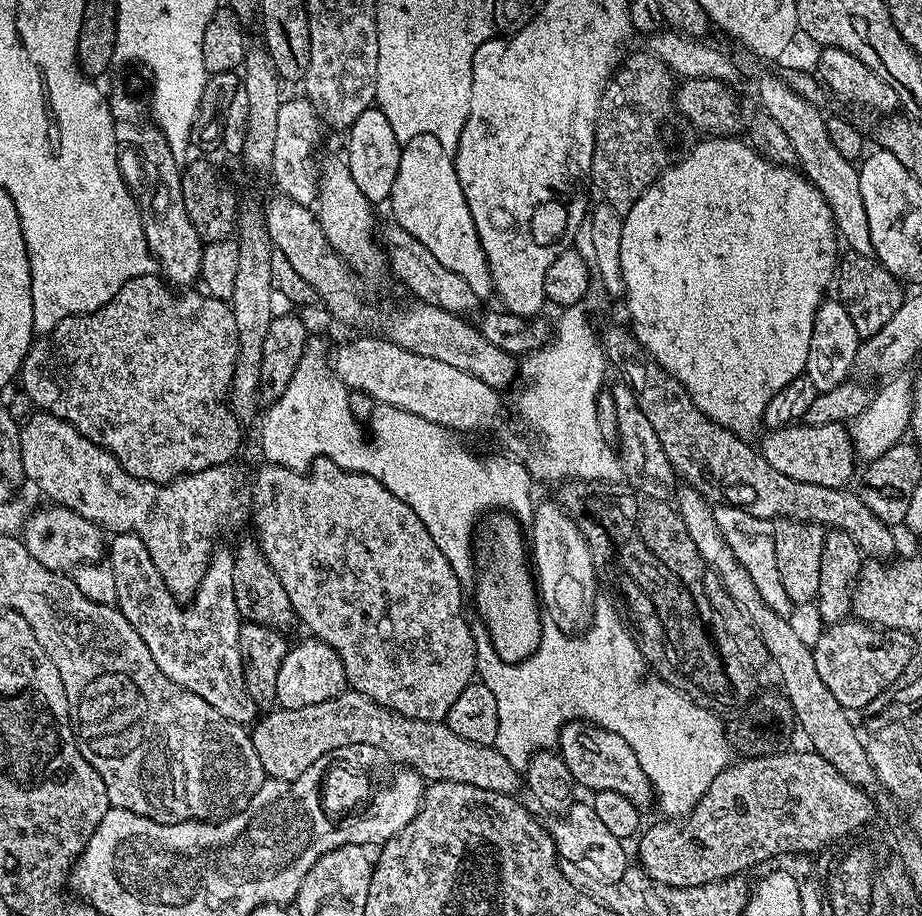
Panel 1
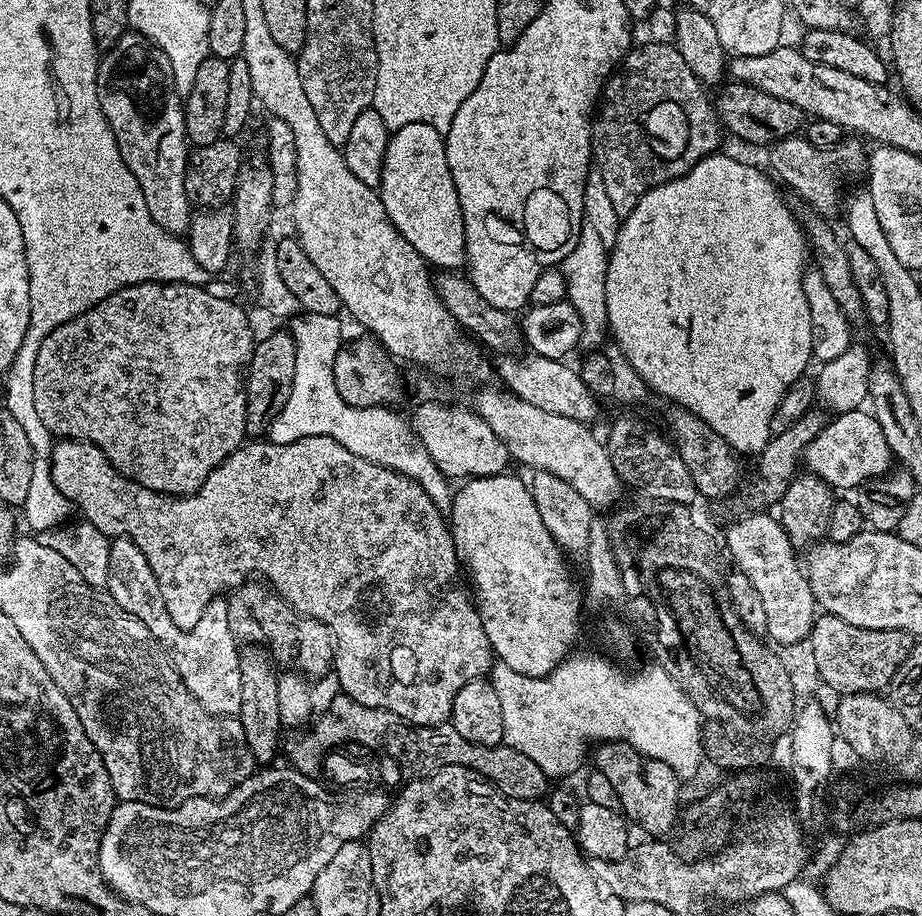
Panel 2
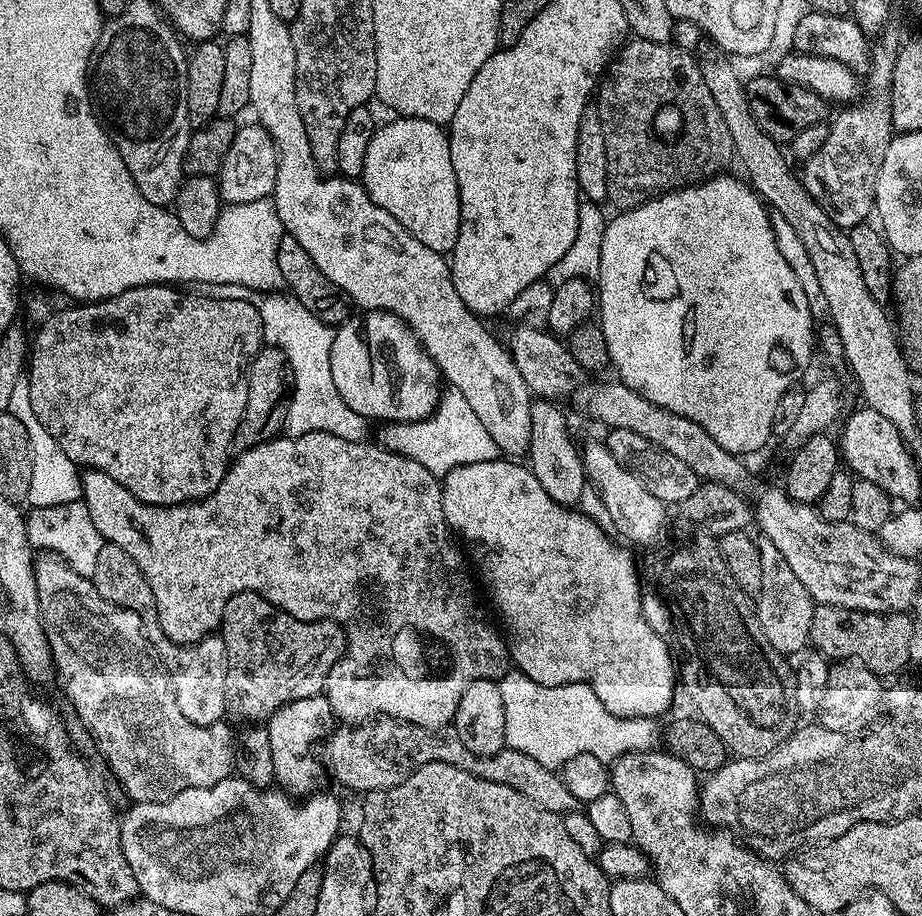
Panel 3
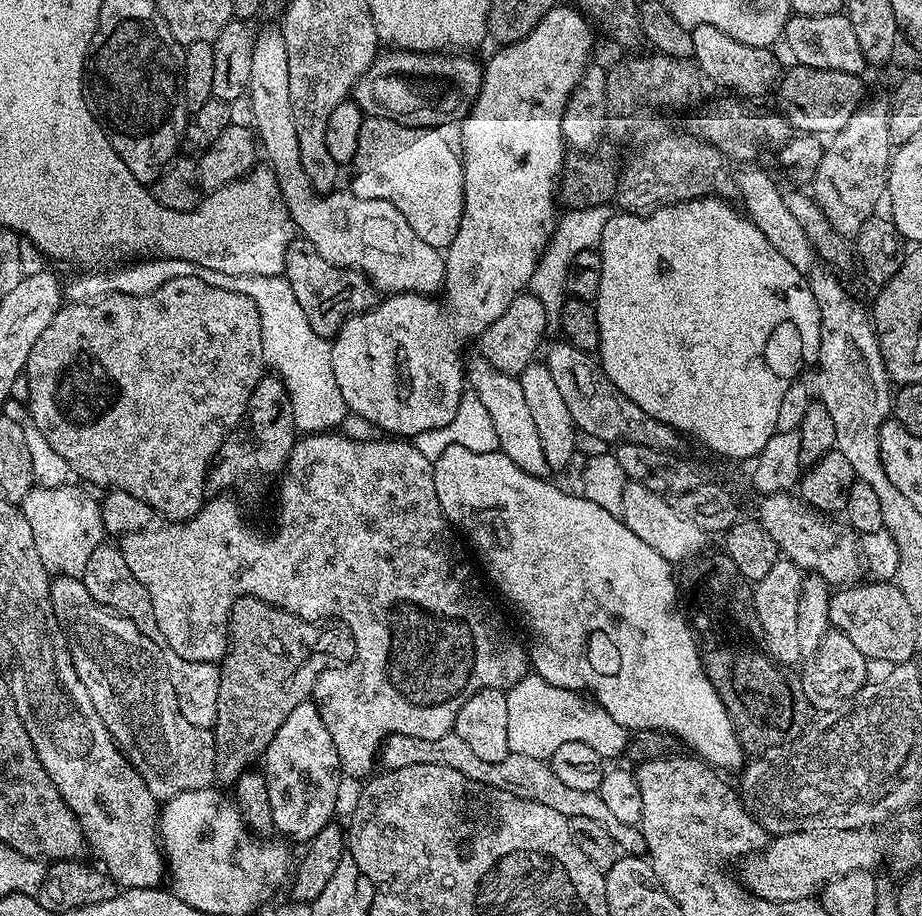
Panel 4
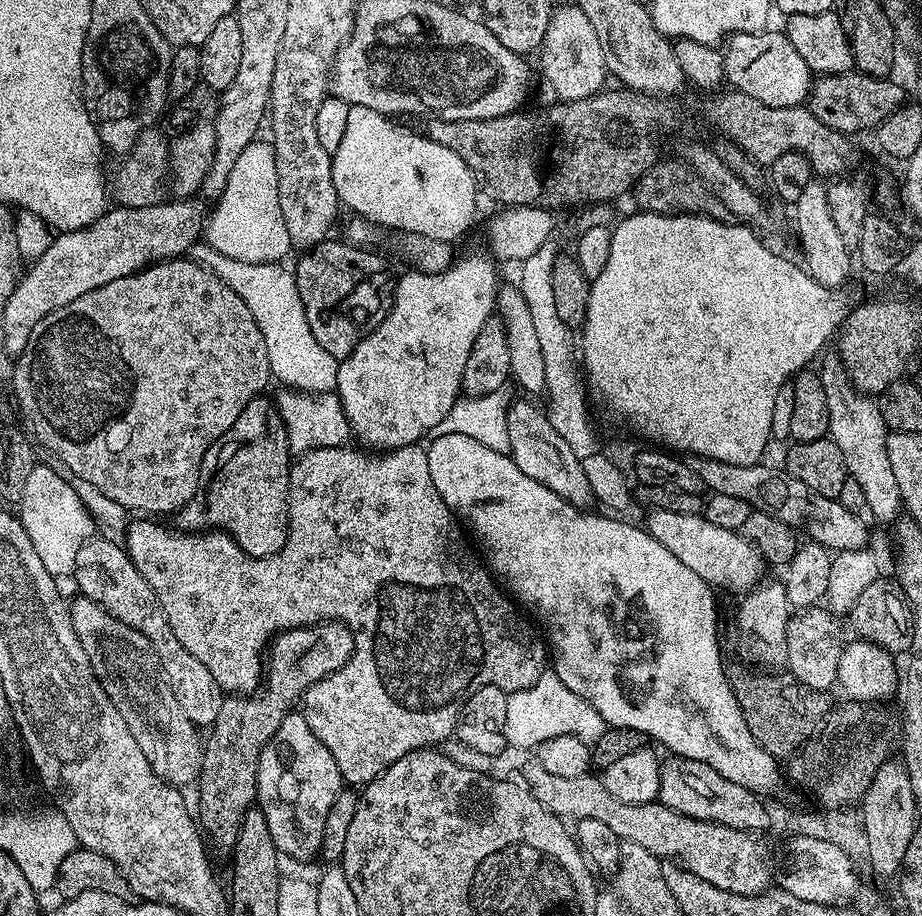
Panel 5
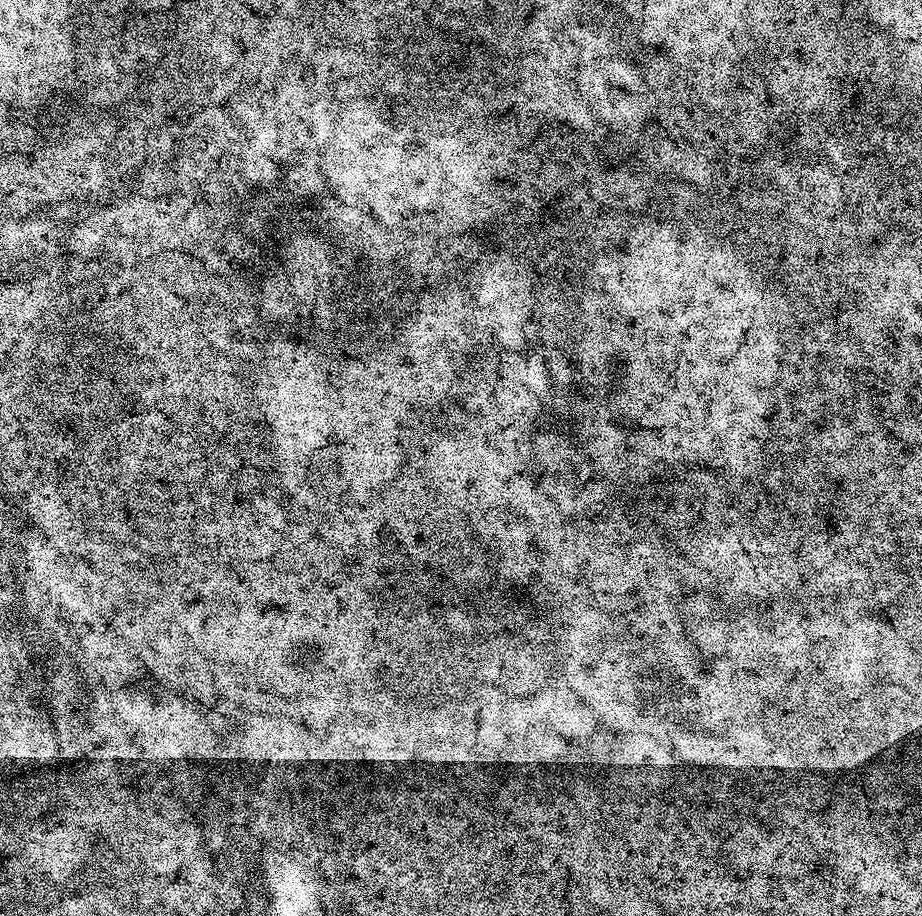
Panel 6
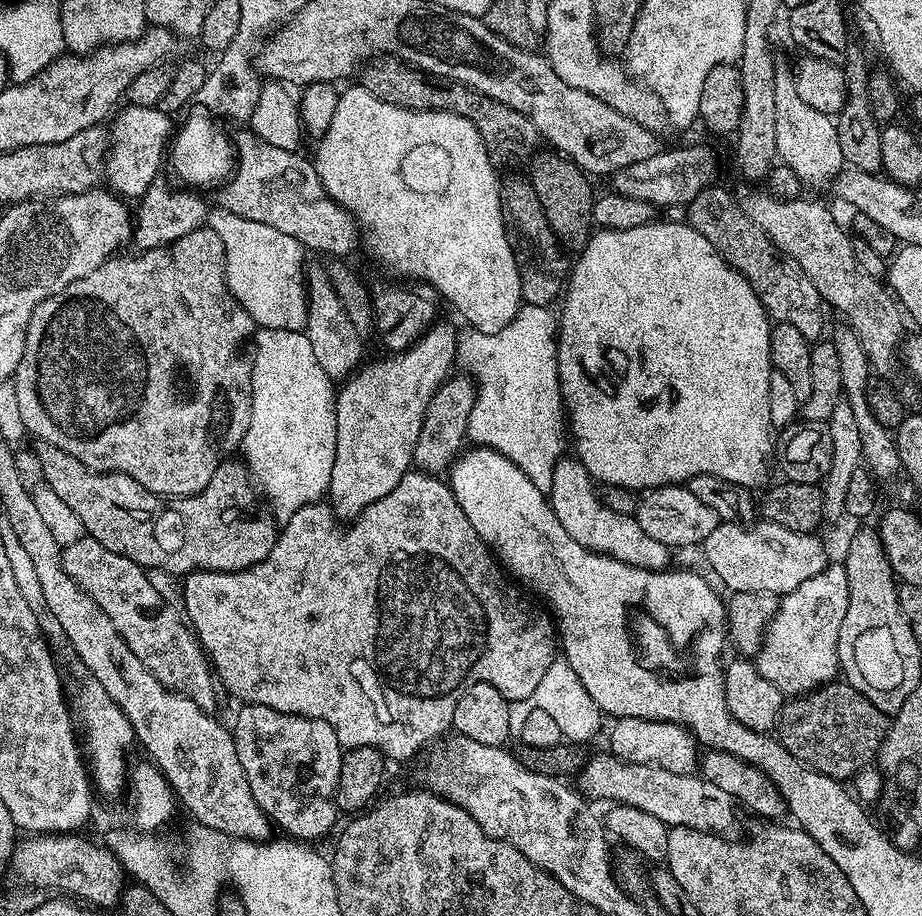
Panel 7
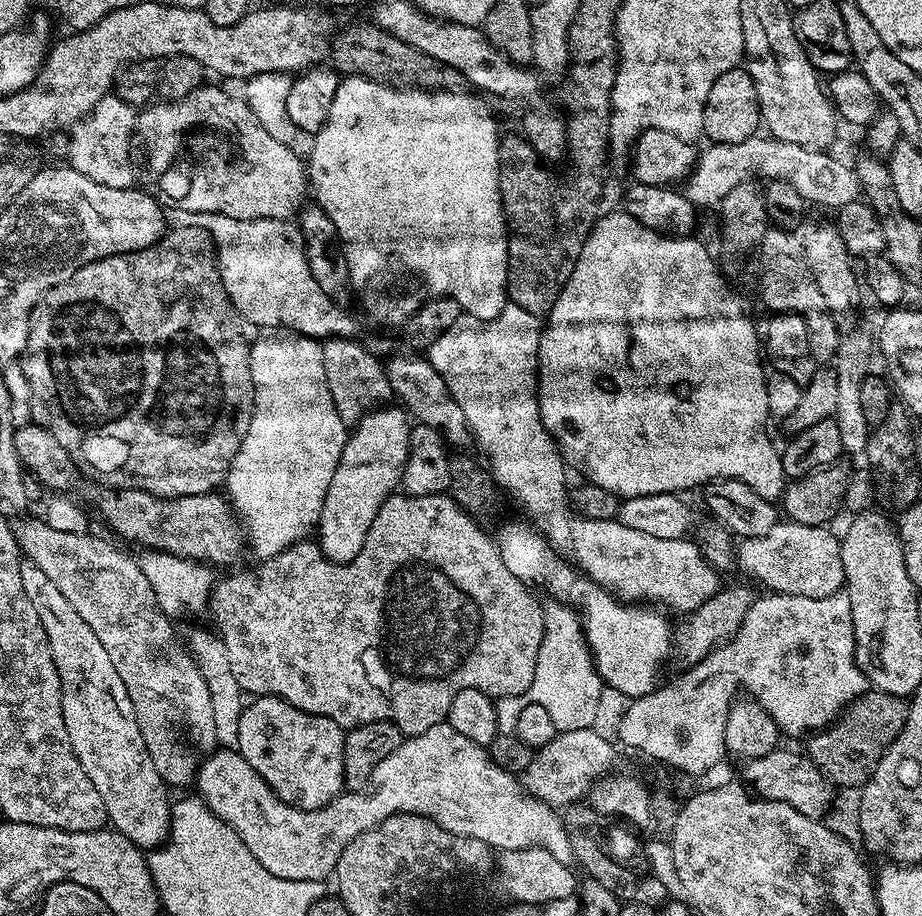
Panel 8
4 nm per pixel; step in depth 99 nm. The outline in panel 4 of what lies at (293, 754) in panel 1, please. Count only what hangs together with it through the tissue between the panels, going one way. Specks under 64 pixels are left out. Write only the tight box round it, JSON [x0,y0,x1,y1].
[378,734,645,856]

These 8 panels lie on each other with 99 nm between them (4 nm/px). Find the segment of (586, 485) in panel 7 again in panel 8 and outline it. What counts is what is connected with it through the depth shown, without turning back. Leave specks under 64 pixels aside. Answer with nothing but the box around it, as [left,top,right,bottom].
[566,518,722,614]

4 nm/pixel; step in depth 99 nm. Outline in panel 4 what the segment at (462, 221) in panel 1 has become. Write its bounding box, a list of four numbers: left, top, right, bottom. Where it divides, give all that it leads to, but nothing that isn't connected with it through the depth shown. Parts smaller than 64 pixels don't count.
[350,116,464,246]

